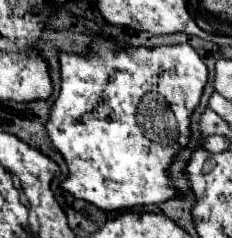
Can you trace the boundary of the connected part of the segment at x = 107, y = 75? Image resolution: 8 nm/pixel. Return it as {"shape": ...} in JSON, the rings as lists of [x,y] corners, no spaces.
{"shape":[[[95,37],[87,57],[61,53],[61,93],[51,109],[47,133],[63,153],[69,177],[61,183],[73,197],[93,203],[103,211],[129,209],[169,201],[177,189],[169,181],[169,167],[181,147],[191,141],[191,115],[199,105],[207,83],[207,65],[189,45],[173,47],[129,47],[115,49],[113,39]]]}

